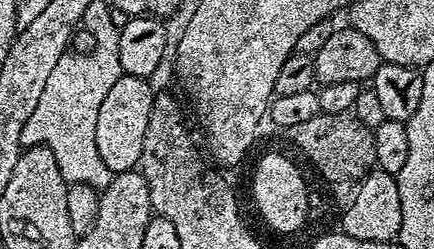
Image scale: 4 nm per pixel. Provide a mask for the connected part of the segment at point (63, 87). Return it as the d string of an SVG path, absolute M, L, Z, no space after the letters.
M115 41L104 42L99 51L65 53L45 83L36 108L24 123L20 133L21 148L48 147L54 153L54 161L58 161L58 169L62 169L62 177L67 183L85 183L97 189L108 187L114 173L106 161L98 157L94 129L102 97L110 93L111 86L123 74Z

